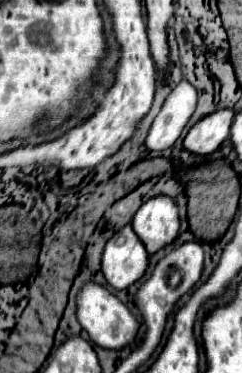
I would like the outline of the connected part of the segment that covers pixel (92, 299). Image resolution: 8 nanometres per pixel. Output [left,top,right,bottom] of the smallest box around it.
[78,281,140,351]

